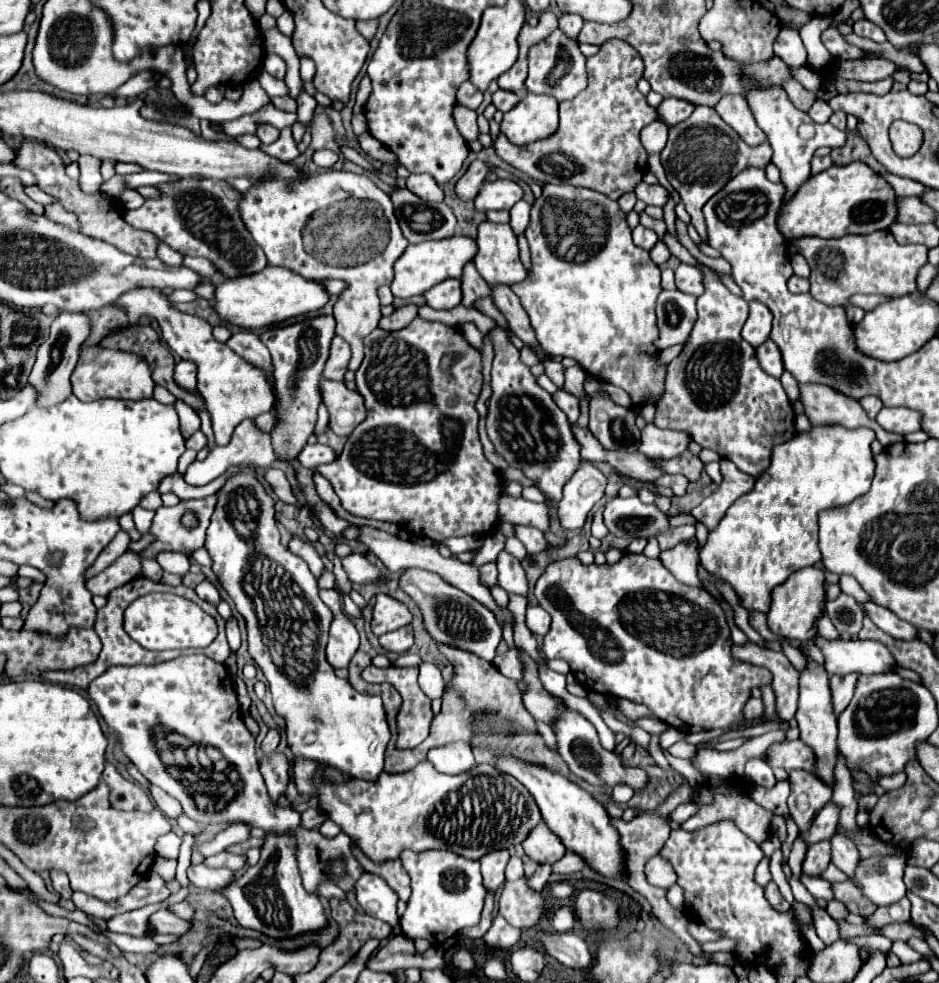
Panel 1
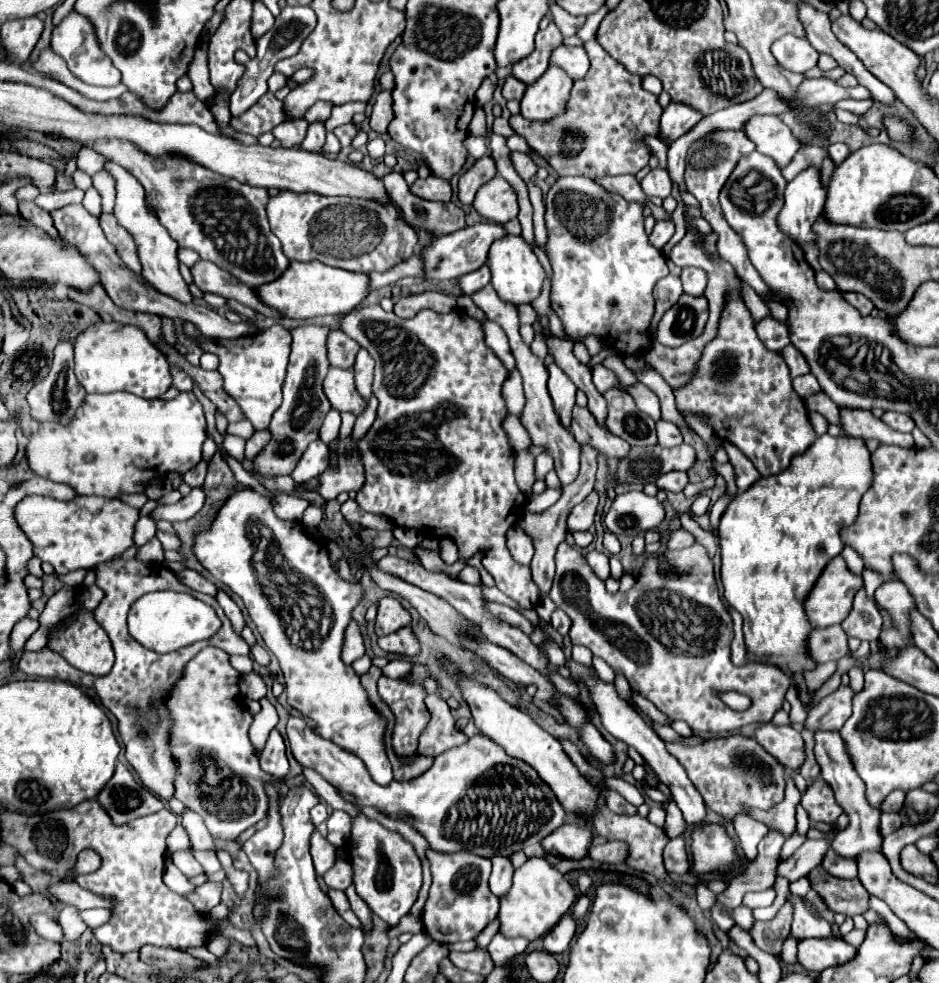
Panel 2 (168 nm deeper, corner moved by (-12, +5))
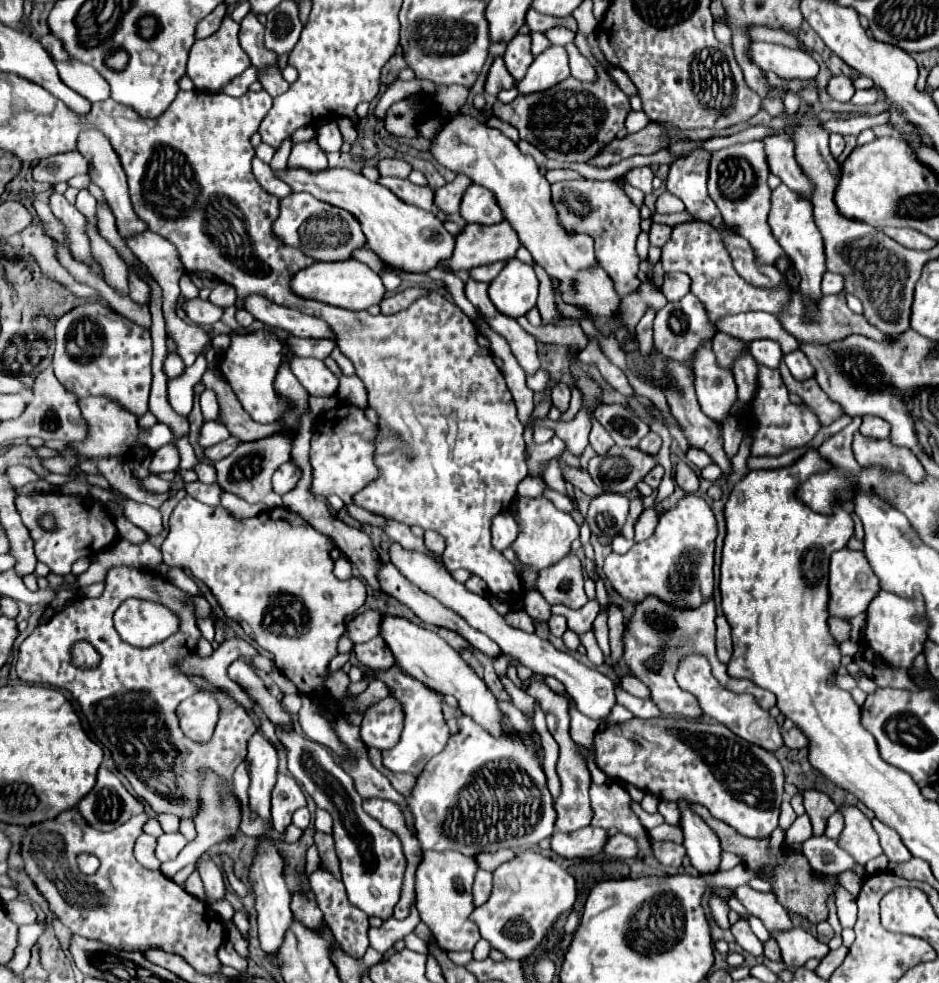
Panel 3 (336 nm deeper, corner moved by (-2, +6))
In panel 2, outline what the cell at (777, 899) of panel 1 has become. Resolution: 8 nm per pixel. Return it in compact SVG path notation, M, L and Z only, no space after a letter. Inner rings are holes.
M786 901L784 907L780 909L780 913L776 915L776 919L760 925L760 921L754 923L750 935L754 937L754 943L772 955L778 955L782 951L782 943L790 933L790 925L792 925L792 905Z

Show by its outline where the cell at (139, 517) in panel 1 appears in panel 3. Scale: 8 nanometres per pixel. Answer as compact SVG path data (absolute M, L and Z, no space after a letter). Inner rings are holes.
M206 422L202 426L202 434L200 434L200 446L208 448L208 446L214 446L222 440L226 440L230 436L230 432L226 430L226 426L222 426L220 422Z

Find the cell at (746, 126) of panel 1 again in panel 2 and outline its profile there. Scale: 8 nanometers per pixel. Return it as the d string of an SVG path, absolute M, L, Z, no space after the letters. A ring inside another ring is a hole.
M774 115L752 117L746 123L744 131L750 137L750 141L756 143L756 151L772 157L780 169L784 169L800 149L800 141Z

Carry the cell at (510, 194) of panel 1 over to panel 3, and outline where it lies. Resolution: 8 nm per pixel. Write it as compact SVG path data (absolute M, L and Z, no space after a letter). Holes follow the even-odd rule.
M472 184L464 192L460 214L466 222L478 222L478 224L498 224L504 220L504 214L494 194L476 184Z

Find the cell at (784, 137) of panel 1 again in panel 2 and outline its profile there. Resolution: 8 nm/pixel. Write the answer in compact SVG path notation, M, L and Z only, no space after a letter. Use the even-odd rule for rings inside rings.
M810 167L786 185L784 207L778 213L780 231L784 231L784 235L788 235L804 251L804 259L808 259L808 265L814 271L820 271L820 263L818 263L818 249L816 249L816 233L812 231L812 225L824 209L824 199L826 199L826 193L824 193L824 187L820 181L820 171L816 167Z

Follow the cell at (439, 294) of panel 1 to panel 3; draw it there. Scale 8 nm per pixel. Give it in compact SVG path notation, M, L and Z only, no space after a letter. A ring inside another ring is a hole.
M494 262L494 264L488 264L488 266L474 268L474 270L470 270L470 278L476 280L476 282L492 282L498 276L498 272L502 270L504 264L506 262Z

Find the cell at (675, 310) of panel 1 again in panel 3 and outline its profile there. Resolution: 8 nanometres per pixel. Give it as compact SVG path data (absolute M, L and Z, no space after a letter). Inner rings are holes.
M686 294L678 302L668 302L662 310L656 312L654 318L654 348L662 354L662 358L674 358L679 362L690 361L691 366L694 366L694 376L696 376L694 386L702 412L708 418L722 422L728 416L732 404L736 402L736 384L732 372L722 370L716 364L712 351L714 334L716 334L716 326L710 324L702 302L698 302L698 298L694 298L692 294Z

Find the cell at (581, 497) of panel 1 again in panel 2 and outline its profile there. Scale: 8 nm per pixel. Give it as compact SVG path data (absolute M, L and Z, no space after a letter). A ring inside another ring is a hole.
M592 491L580 505L576 505L570 515L566 517L566 527L568 533L576 533L576 531L588 531L594 523L594 513L596 513L596 505L598 505L598 495L596 491Z

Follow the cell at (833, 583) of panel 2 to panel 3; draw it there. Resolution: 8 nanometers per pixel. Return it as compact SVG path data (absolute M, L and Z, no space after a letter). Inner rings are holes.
M838 550L830 558L830 580L828 580L828 614L838 616L838 618L854 618L856 614L864 612L874 598L874 594L880 590L878 578L868 566L868 560L864 552L852 552L852 550Z

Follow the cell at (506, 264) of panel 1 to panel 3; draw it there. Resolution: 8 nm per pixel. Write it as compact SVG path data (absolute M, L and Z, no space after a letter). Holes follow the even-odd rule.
M510 258L502 268L502 274L490 282L488 296L492 304L506 316L524 316L536 306L538 278L530 264Z

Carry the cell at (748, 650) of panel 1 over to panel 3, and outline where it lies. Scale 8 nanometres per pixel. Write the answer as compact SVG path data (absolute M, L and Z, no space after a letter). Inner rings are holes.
M720 612L716 618L716 652L718 652L718 660L722 664L728 664L730 656L732 656L732 636L730 636L730 624L724 618L724 614Z

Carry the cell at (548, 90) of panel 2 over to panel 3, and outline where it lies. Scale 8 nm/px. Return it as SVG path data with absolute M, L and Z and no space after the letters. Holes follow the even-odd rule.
M552 46L534 58L526 76L518 82L518 94L528 96L540 90L548 90L570 76L566 50L562 46Z

